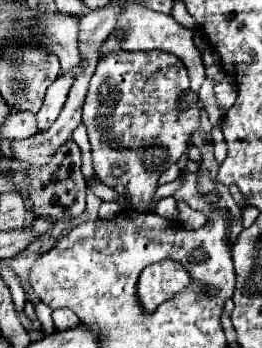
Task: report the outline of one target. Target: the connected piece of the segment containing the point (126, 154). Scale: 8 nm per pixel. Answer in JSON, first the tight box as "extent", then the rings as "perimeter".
{"extent":[82,50,200,213],"perimeter":[[[158,50],[110,52],[110,56],[102,56],[102,60],[98,60],[96,72],[90,80],[90,88],[82,106],[82,124],[88,130],[94,170],[104,184],[126,186],[131,205],[140,213],[149,210],[162,170],[166,170],[186,152],[192,134],[200,126],[200,104],[178,106],[178,100],[186,90],[190,90],[190,78],[182,62],[174,54]]]}

